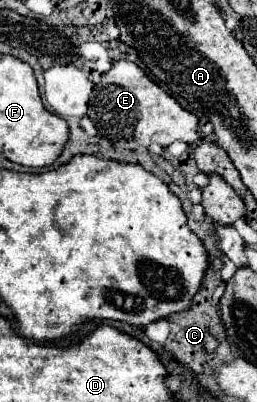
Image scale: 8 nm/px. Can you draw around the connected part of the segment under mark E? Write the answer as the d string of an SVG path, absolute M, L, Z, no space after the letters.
M125 59L115 61L113 67L101 75L101 83L97 83L91 91L87 115L95 121L97 135L111 141L113 147L121 149L147 149L151 143L167 147L173 141L195 143L199 139L199 119L193 113L185 111L157 83L153 83L141 67Z

